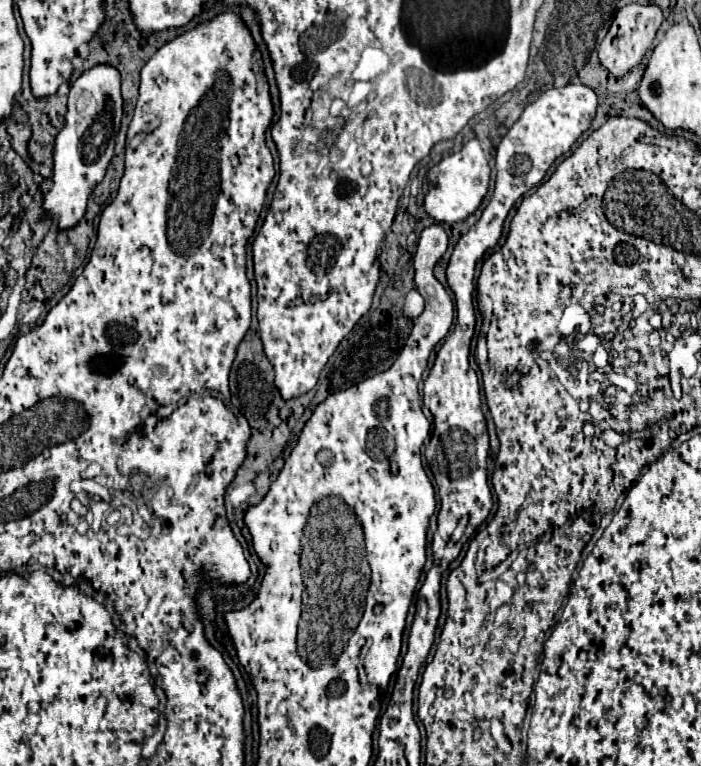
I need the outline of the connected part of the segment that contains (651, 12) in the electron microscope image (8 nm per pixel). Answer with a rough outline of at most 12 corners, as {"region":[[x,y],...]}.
{"region":[[657,6],[621,8],[599,46],[609,72],[639,66],[661,26]]}

